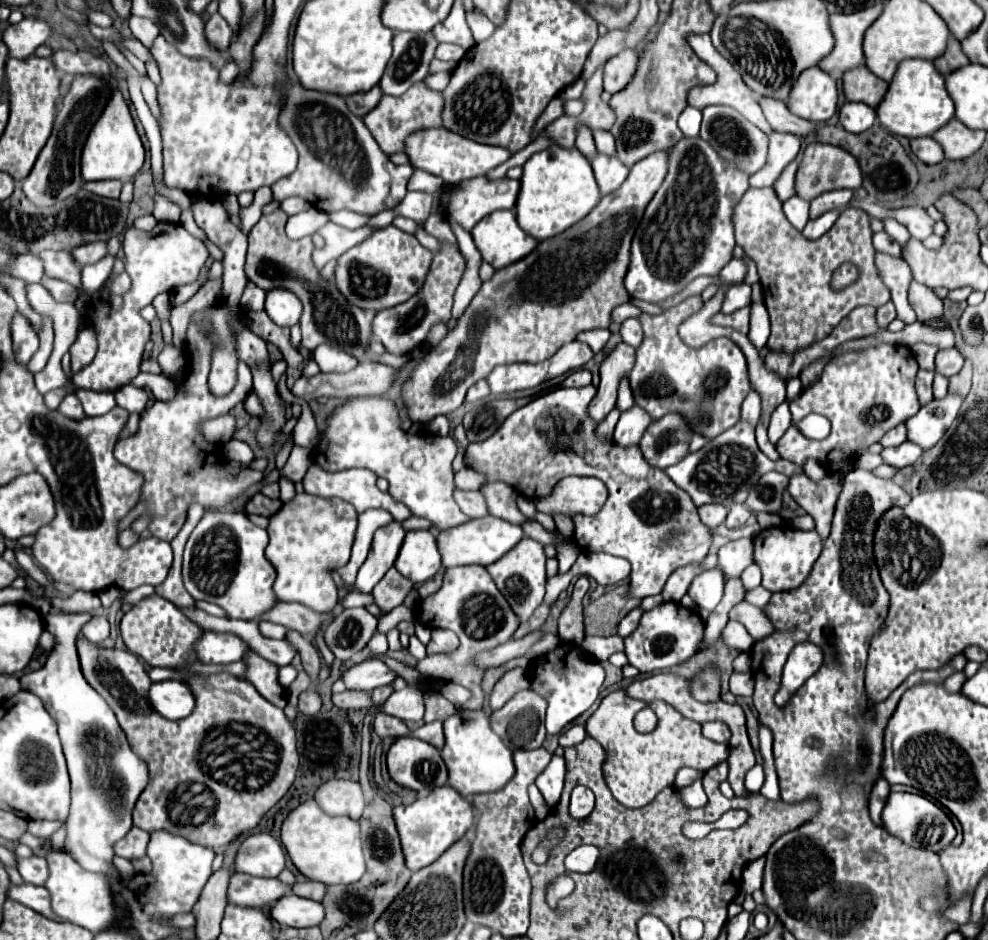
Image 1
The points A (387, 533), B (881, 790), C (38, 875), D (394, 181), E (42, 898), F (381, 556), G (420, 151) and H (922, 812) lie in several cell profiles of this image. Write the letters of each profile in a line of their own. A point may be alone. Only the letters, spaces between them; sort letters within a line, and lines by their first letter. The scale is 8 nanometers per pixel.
A F
B
C
D
E
G
H

